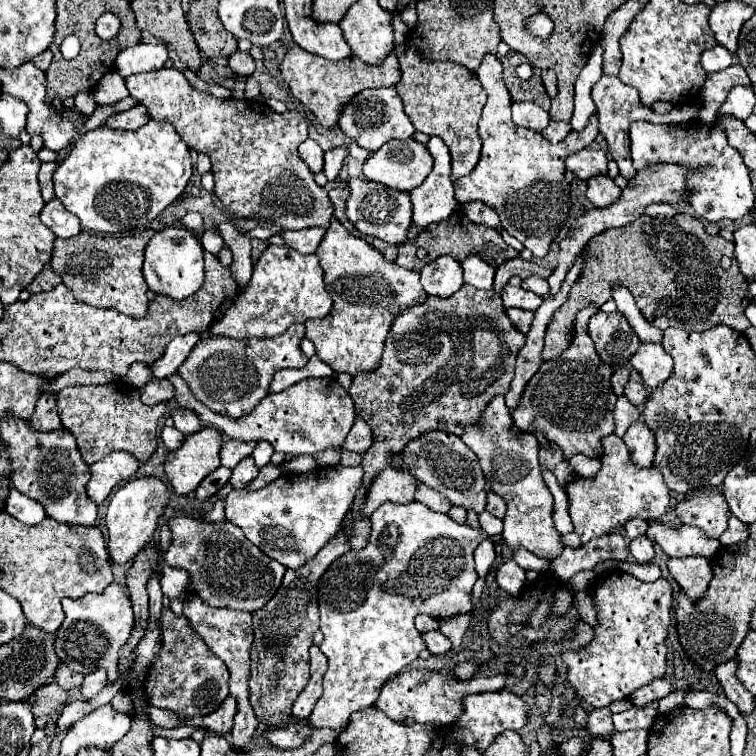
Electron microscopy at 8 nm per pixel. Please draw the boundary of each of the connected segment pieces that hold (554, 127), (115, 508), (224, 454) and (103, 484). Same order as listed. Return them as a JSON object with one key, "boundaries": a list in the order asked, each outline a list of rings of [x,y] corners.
{"boundaries":[[[[549,122],[549,126],[541,132],[549,142],[559,142],[563,140],[567,134],[571,132],[571,124],[569,122]]],[[[153,476],[135,478],[113,494],[107,508],[107,516],[105,516],[105,526],[109,532],[109,538],[107,538],[109,558],[115,564],[125,564],[133,560],[139,554],[139,550],[143,550],[143,546],[153,536],[159,518],[163,516],[167,502],[169,502],[167,486],[159,478],[153,478]]],[[[225,440],[221,450],[219,450],[219,456],[221,456],[221,466],[225,468],[233,468],[237,466],[243,458],[251,456],[255,448],[255,442],[241,442],[241,440]]],[[[111,452],[103,460],[91,464],[91,480],[87,482],[87,494],[101,504],[109,492],[119,484],[135,476],[141,462],[129,452]]]]}

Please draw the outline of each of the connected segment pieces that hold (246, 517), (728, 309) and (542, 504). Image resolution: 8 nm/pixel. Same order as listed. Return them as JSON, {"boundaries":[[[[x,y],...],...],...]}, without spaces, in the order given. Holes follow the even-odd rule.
{"boundaries":[[[[327,466],[325,470],[315,470],[309,474],[283,474],[275,482],[267,484],[261,490],[231,490],[225,498],[225,518],[239,528],[243,528],[245,536],[261,548],[269,558],[281,562],[285,568],[297,570],[307,560],[311,560],[337,532],[339,524],[349,512],[355,492],[363,482],[363,468],[361,466]]],[[[643,214],[631,224],[593,236],[585,248],[585,266],[571,286],[567,302],[553,314],[547,328],[543,360],[553,360],[569,348],[575,316],[585,306],[599,308],[611,300],[613,286],[625,286],[635,296],[641,314],[659,330],[675,326],[701,332],[725,324],[735,332],[745,332],[745,328],[749,328],[745,308],[753,296],[747,290],[749,282],[739,272],[733,248],[735,246],[721,236],[709,236],[703,222],[689,214],[675,214],[671,218],[651,218]],[[721,256],[733,258],[729,270],[719,268]]],[[[497,396],[489,402],[481,416],[481,424],[473,424],[473,428],[465,430],[461,440],[477,454],[483,474],[493,492],[497,492],[507,504],[507,516],[503,518],[503,540],[505,544],[515,548],[527,548],[539,558],[555,560],[561,550],[561,534],[553,526],[553,496],[541,476],[539,460],[537,460],[537,438],[529,432],[521,432],[515,428],[509,408],[505,406],[505,398]]]]}

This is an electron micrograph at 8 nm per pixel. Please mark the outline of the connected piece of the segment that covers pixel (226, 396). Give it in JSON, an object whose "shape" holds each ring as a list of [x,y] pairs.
{"shape":[[[291,324],[285,334],[273,336],[273,338],[251,338],[251,340],[233,340],[227,336],[209,336],[207,340],[199,340],[187,360],[179,366],[179,376],[189,384],[193,390],[195,398],[203,404],[207,404],[213,412],[229,416],[229,418],[239,418],[243,414],[249,414],[267,394],[269,394],[269,384],[273,380],[273,374],[281,368],[303,368],[309,358],[301,352],[299,344],[305,336],[303,324]]]}

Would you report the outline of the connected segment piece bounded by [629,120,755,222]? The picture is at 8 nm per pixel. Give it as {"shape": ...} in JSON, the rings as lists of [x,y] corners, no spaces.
{"shape":[[[691,120],[685,124],[651,124],[633,122],[629,128],[631,138],[631,160],[637,170],[645,170],[649,164],[681,164],[687,166],[687,202],[699,218],[707,222],[717,220],[739,220],[745,214],[753,214],[755,192],[751,188],[749,170],[745,168],[737,150],[729,146],[725,132],[717,124],[701,124]]]}

